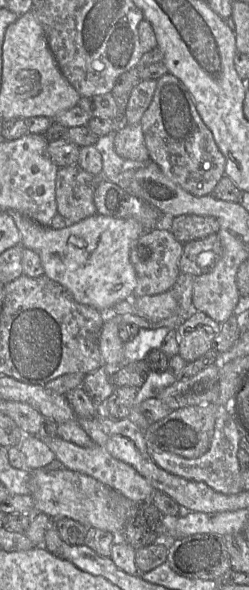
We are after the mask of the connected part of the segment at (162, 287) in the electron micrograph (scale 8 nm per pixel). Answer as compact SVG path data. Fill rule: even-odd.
M159 226L141 235L130 251L130 261L137 276L133 297L153 296L170 291L180 274L179 260L183 247L184 244L166 227Z

